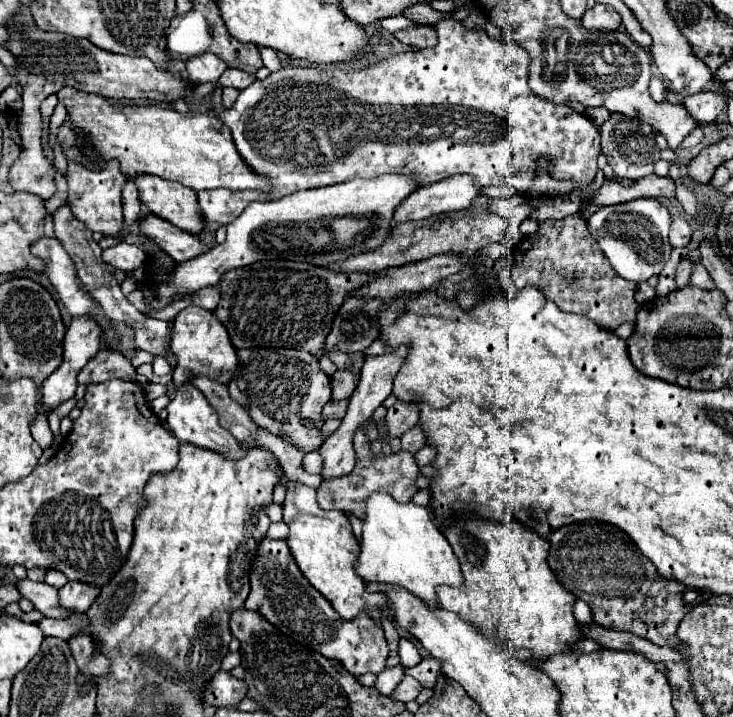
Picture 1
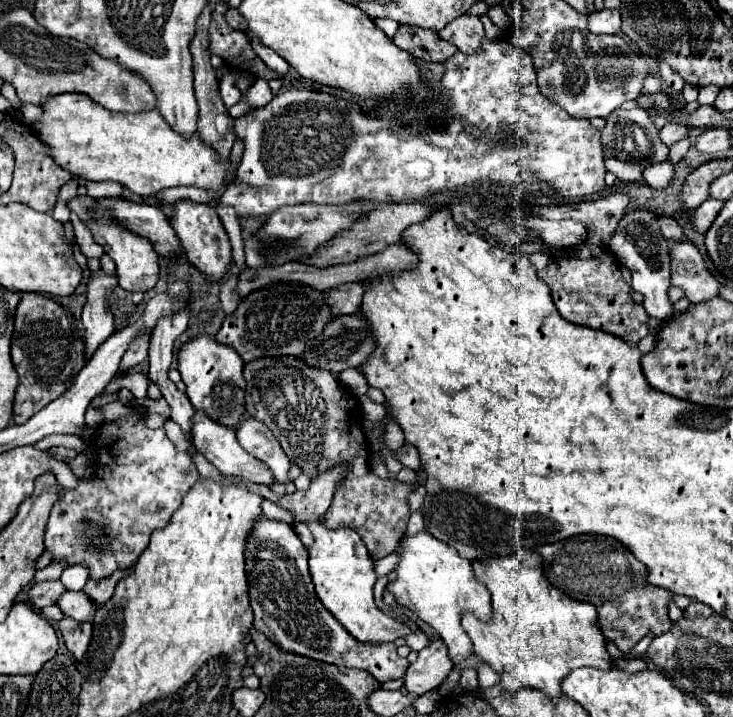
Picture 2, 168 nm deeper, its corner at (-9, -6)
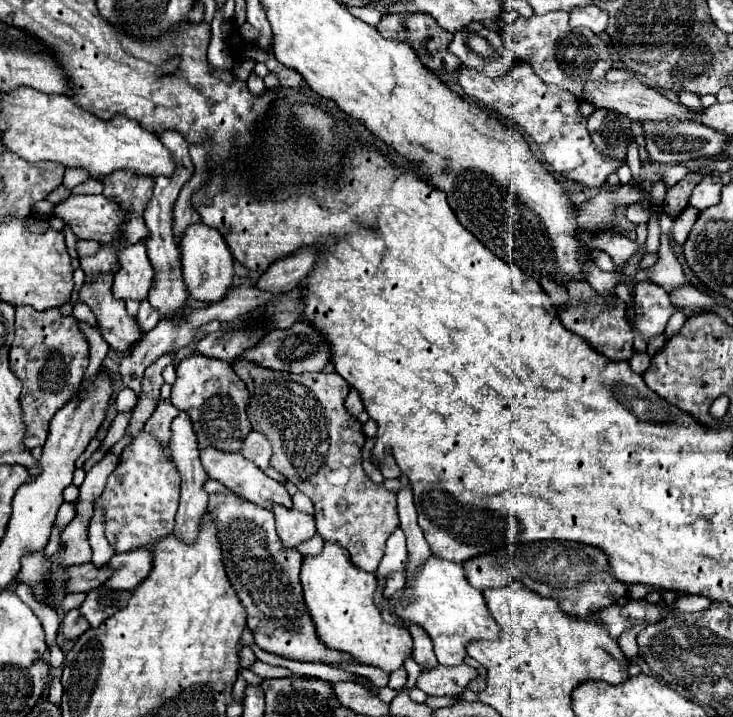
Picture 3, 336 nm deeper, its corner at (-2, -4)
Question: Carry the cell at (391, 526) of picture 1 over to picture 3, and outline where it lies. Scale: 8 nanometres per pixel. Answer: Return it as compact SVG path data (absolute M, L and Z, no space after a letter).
M434 554L426 558L406 580L402 596L394 606L394 614L402 620L420 624L428 632L434 644L434 654L444 666L462 664L466 656L466 644L470 640L498 638L498 624L488 612L482 592L470 586L468 578L464 578L462 564L448 562Z

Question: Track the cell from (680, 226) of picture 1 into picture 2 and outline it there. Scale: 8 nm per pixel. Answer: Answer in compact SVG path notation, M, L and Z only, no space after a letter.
M659 214L659 226L663 230L663 236L667 236L667 240L685 240L683 238L683 228L677 224L677 220L669 214Z

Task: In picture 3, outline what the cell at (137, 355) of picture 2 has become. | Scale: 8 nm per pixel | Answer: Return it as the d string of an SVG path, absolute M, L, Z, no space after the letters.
M140 302L140 310L136 314L136 320L142 328L142 332L150 332L158 322L160 322L160 314L156 314L156 310L152 310L152 306L148 306L148 302Z

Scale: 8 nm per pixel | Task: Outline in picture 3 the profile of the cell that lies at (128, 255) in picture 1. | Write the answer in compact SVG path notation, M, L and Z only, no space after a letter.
M78 240L78 256L84 258L84 256L94 256L98 254L100 250L100 244L98 242L92 242L92 240Z

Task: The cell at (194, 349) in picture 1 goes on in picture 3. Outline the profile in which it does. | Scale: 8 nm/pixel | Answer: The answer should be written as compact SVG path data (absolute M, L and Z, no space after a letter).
M192 354L176 366L176 376L170 402L178 406L178 410L188 410L198 436L198 446L216 446L220 450L238 452L242 438L252 428L246 418L248 390L232 366L216 358Z

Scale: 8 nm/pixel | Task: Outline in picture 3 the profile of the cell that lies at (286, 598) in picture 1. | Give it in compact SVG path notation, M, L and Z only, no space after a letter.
M232 494L210 496L210 508L212 518L218 524L228 580L248 612L248 630L252 632L256 646L270 654L278 654L298 662L358 664L350 654L342 654L320 642L302 594L302 554L296 548L290 550L282 544L280 536L276 534L272 510L238 500Z

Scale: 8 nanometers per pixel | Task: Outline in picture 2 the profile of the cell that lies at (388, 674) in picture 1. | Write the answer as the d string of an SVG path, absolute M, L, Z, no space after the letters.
M429 638L429 644L419 652L415 664L411 664L403 676L407 692L421 696L437 690L447 674L453 670L453 662L447 656L447 646L441 638Z

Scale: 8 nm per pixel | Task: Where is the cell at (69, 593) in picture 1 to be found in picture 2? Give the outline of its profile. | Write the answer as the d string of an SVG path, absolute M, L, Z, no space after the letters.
M119 570L113 572L111 576L107 576L107 580L87 580L83 592L97 604L105 604L111 596L113 596L113 588L117 586L117 582L121 580L121 576L127 576L127 570Z

